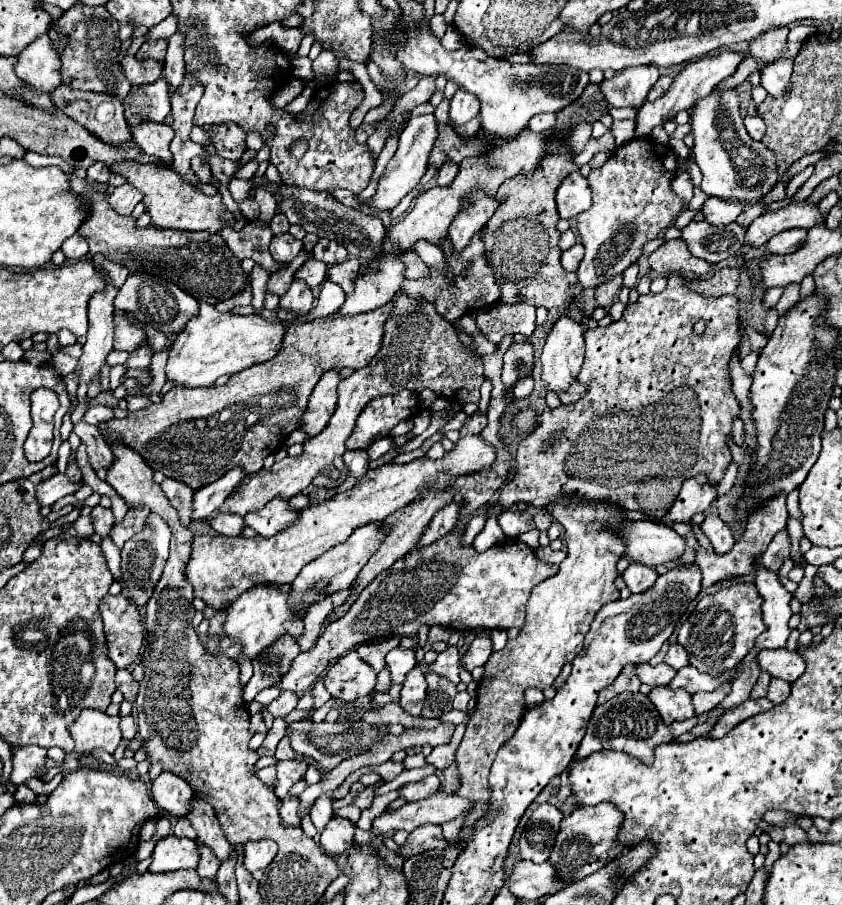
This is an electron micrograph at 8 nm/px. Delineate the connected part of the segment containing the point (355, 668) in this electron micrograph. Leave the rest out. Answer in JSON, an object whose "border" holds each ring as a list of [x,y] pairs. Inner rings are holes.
{"border":[[[348,652],[328,668],[324,684],[332,698],[352,702],[368,696],[374,690],[376,670],[372,670],[372,666],[360,660],[356,652]]]}

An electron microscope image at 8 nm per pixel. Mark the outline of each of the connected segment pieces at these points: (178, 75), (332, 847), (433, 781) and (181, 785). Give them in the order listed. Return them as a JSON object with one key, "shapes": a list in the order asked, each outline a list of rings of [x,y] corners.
{"shapes":[[[[174,34],[168,40],[168,54],[164,60],[164,80],[172,86],[172,90],[178,90],[178,86],[182,84],[182,78],[186,78],[186,68],[184,68],[184,36],[182,34]]],[[[332,818],[320,834],[322,850],[330,856],[348,852],[354,846],[354,830],[356,824],[348,818]]],[[[428,776],[420,782],[410,782],[410,784],[404,784],[402,788],[398,788],[398,794],[400,798],[408,800],[408,802],[416,802],[416,800],[422,800],[434,792],[438,792],[440,788],[440,780],[438,776]]],[[[162,772],[152,782],[152,800],[158,804],[158,808],[162,808],[172,816],[178,818],[186,816],[190,798],[192,798],[192,788],[176,774]]]]}

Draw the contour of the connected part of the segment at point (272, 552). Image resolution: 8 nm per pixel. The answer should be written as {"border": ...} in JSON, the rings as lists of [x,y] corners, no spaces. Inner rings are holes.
{"border":[[[480,434],[464,436],[440,460],[422,456],[402,466],[386,464],[376,470],[368,470],[354,488],[336,494],[330,498],[330,502],[318,502],[298,510],[298,522],[270,538],[196,536],[192,542],[192,558],[186,566],[186,578],[192,582],[196,598],[204,600],[206,606],[214,610],[226,610],[228,604],[238,598],[238,594],[244,594],[258,582],[294,582],[304,564],[316,560],[332,546],[346,542],[356,528],[370,522],[382,522],[386,516],[414,502],[414,498],[418,498],[424,490],[446,490],[456,478],[492,466],[494,458],[496,448],[486,444]]]}

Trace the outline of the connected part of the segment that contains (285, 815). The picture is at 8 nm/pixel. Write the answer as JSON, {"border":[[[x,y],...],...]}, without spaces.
{"border":[[[286,796],[282,800],[282,806],[280,806],[280,816],[282,816],[282,824],[284,826],[300,826],[300,800],[296,796]]]}

